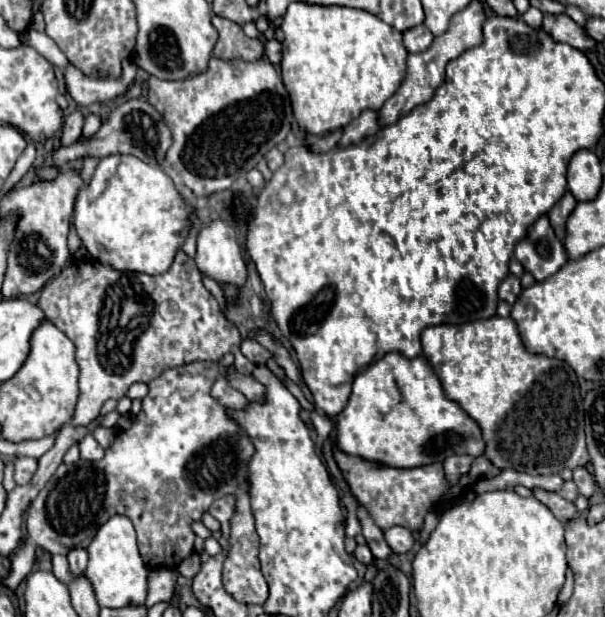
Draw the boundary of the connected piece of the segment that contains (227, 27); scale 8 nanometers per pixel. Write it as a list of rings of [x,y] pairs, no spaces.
[[[212,17],[214,27],[220,33],[220,39],[214,47],[214,57],[218,59],[242,59],[242,61],[258,61],[264,57],[264,43],[258,39],[250,39],[244,35],[240,25],[226,21],[224,17]]]

